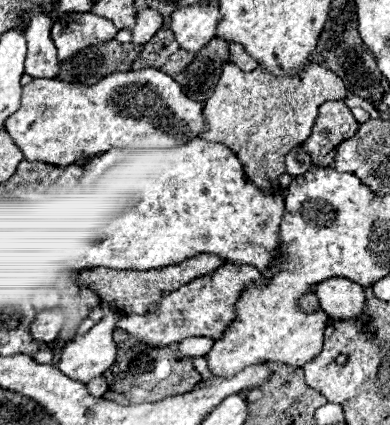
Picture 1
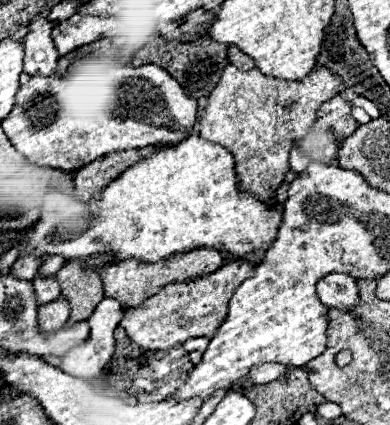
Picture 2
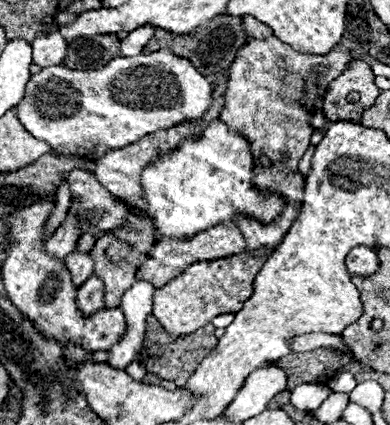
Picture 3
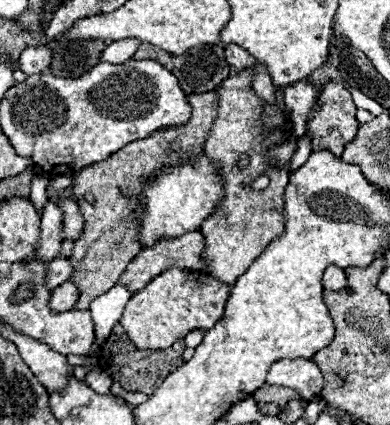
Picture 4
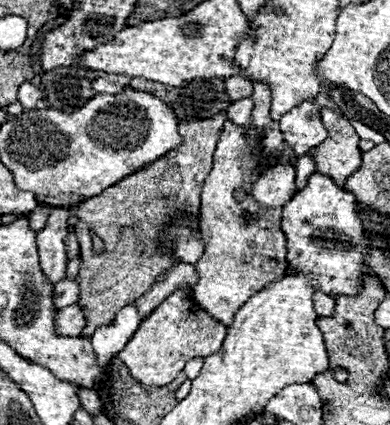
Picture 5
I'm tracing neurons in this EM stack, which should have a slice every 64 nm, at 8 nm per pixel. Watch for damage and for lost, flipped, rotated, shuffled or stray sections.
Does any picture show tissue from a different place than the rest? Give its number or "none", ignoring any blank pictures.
none

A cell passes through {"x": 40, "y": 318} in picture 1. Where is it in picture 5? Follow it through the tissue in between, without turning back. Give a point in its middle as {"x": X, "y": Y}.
{"x": 70, "y": 320}

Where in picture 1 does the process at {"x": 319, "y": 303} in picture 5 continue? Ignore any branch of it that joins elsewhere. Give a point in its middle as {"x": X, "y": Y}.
{"x": 341, "y": 299}

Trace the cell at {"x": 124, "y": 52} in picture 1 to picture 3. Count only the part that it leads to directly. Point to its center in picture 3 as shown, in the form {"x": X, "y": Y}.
{"x": 93, "y": 54}

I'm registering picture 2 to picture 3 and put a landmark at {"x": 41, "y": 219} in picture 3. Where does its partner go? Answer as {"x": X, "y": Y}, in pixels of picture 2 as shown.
{"x": 15, "y": 235}

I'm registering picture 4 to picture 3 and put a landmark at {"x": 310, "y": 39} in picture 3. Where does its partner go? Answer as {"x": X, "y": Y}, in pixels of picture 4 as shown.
{"x": 290, "y": 67}

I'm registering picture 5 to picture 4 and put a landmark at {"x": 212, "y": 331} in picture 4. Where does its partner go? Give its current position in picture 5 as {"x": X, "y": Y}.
{"x": 210, "y": 364}

